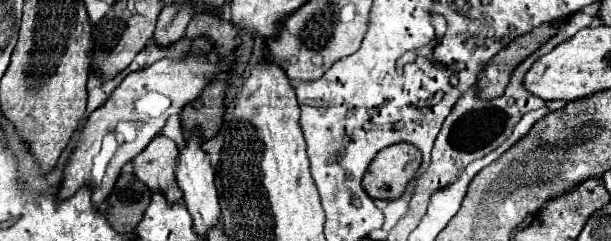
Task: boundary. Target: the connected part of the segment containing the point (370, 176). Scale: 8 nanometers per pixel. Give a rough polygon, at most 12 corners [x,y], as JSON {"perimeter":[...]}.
{"perimeter":[[411,143],[381,149],[363,175],[373,199],[397,199],[421,165]]}

